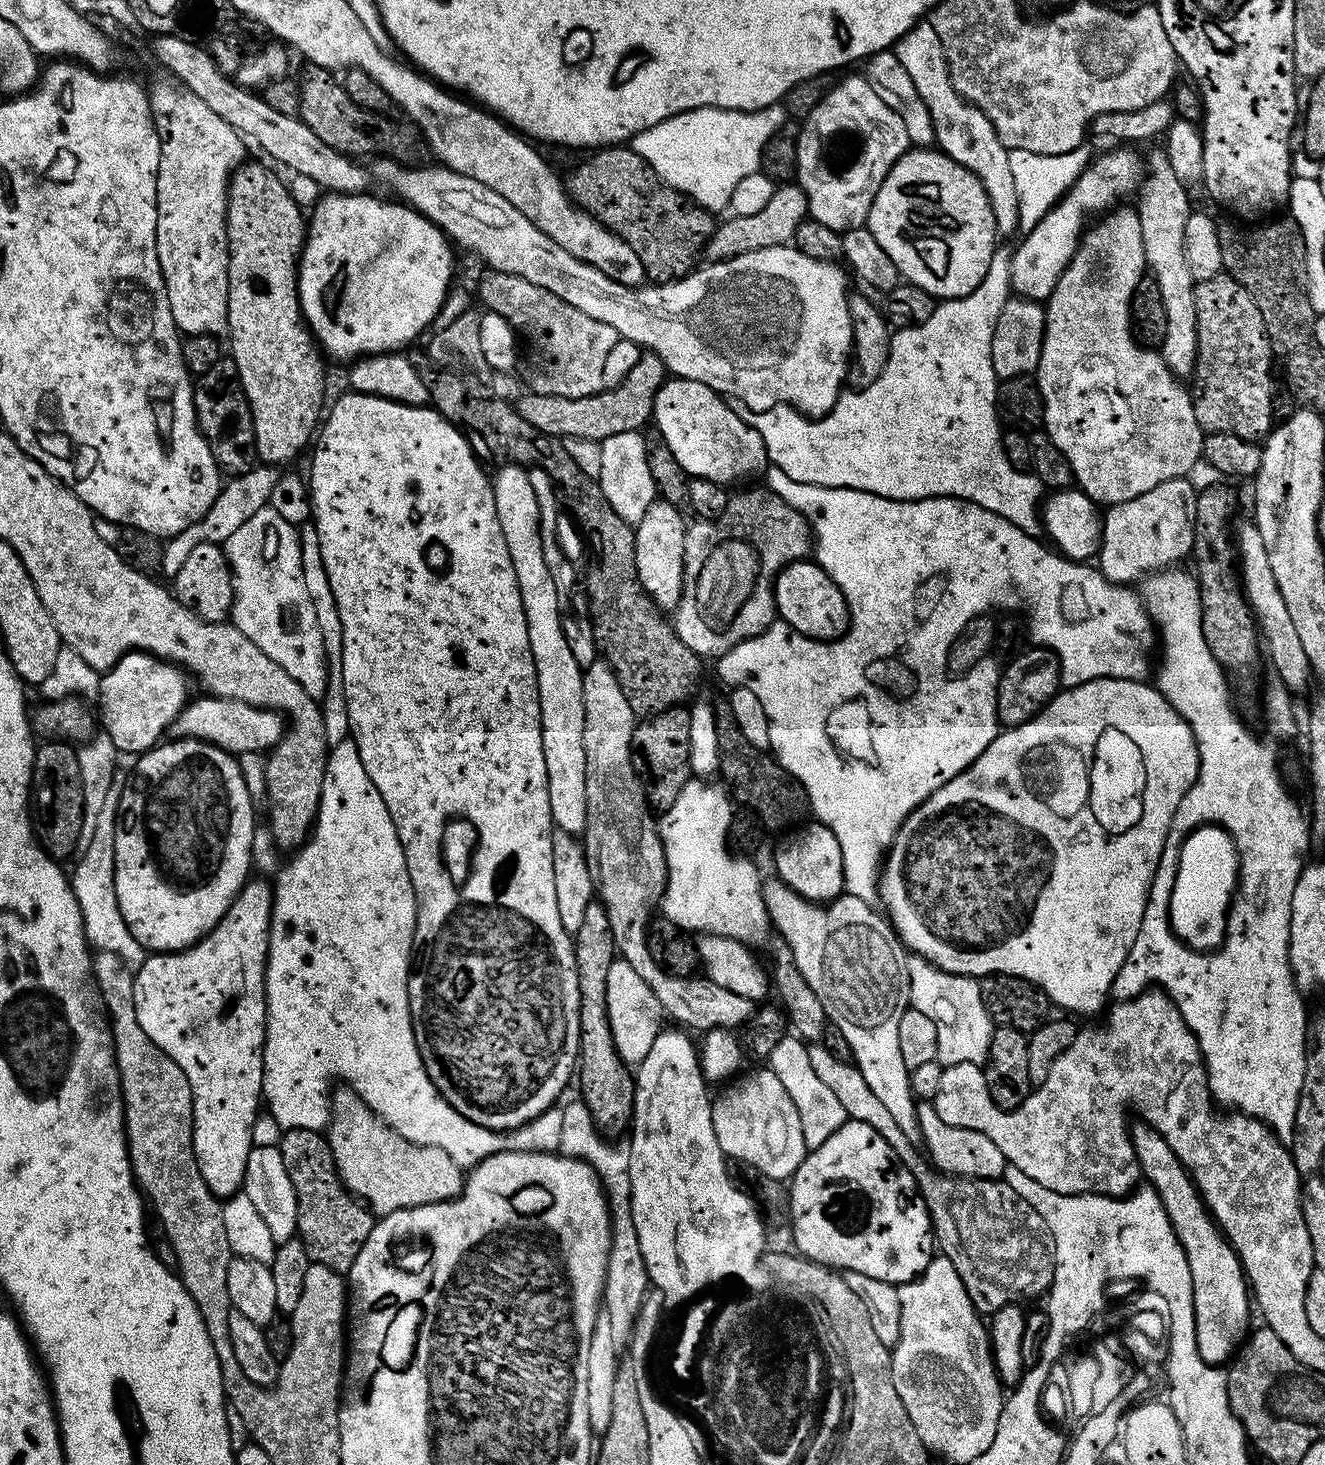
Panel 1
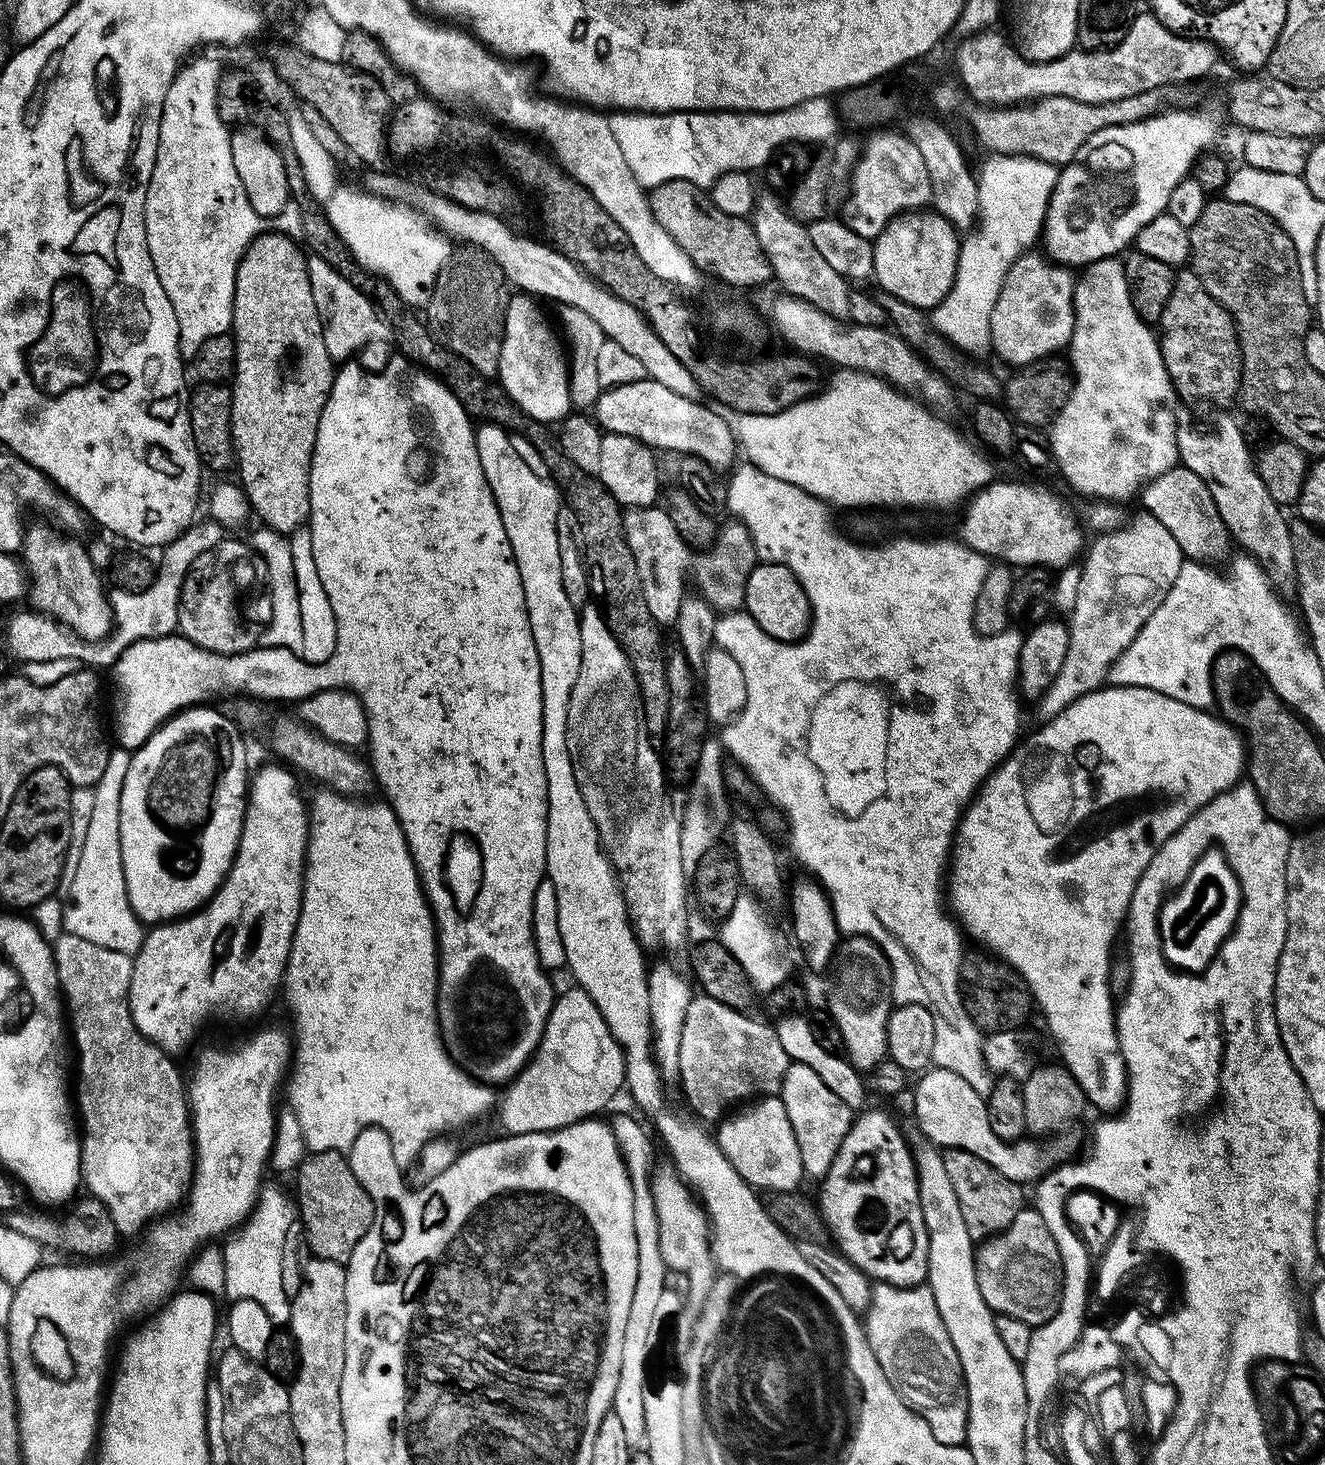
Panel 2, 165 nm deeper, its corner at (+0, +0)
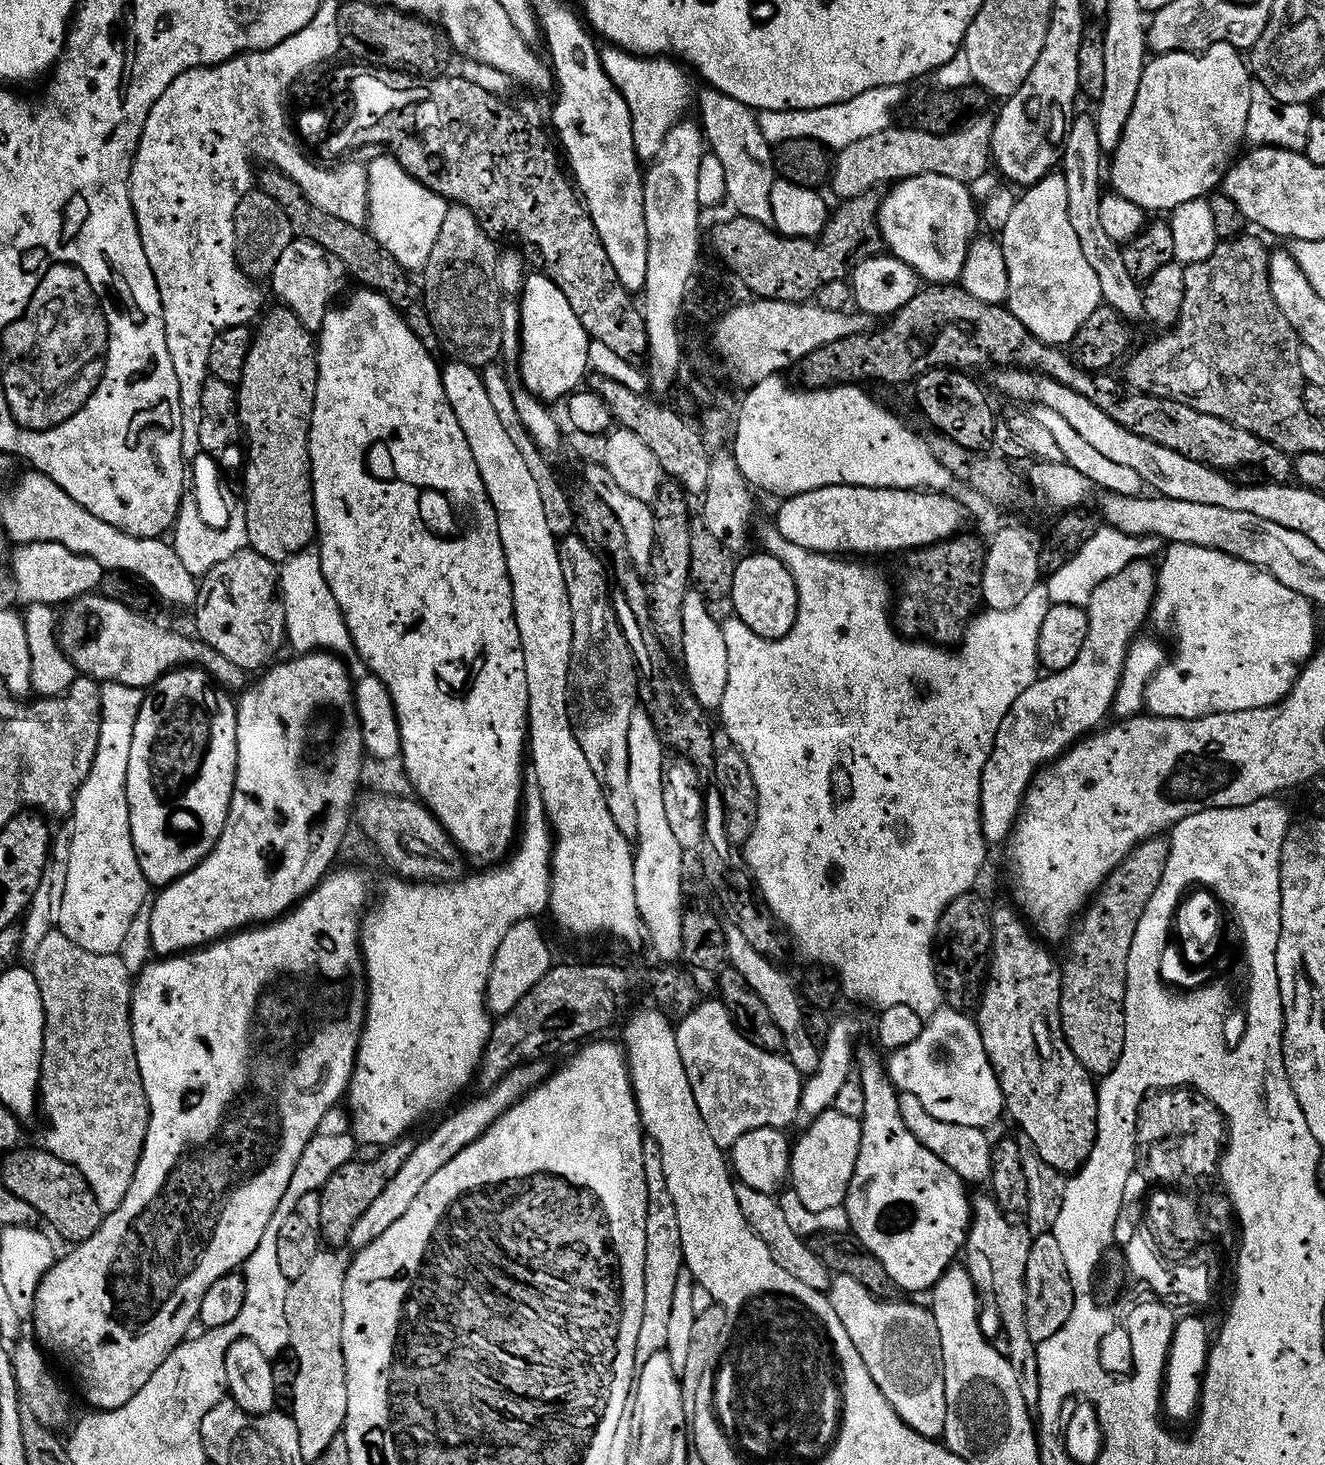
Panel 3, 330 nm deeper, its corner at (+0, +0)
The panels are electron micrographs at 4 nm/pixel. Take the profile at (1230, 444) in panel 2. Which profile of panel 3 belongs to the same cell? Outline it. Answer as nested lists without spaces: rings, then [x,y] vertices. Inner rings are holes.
[[[1075,115],[1069,123],[1062,149],[1062,175],[1068,183],[1068,213],[1072,219],[1074,234],[1078,234],[1078,242],[1082,246],[1082,254],[1086,254],[1086,262],[1090,262],[1090,266],[1094,266],[1094,274],[1098,274],[1103,303],[1115,310],[1125,321],[1139,321],[1144,314],[1141,285],[1126,270],[1120,253],[1121,245],[1106,238],[1106,230],[1102,230],[1102,222],[1098,222],[1096,182],[1100,176],[1102,178],[1100,159],[1102,153],[1095,119],[1091,115]]]

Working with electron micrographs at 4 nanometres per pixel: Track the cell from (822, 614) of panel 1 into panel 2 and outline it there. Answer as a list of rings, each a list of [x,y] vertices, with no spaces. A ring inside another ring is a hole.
[[[760,562],[752,569],[746,582],[743,611],[775,640],[803,640],[812,623],[812,607],[806,590],[802,590],[798,578],[794,578],[792,571],[782,562]]]

